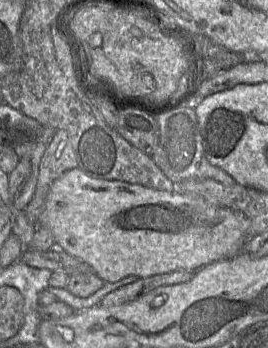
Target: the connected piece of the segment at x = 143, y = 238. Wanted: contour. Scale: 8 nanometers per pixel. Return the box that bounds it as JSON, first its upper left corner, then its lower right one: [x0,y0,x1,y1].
[39,167,249,283]

